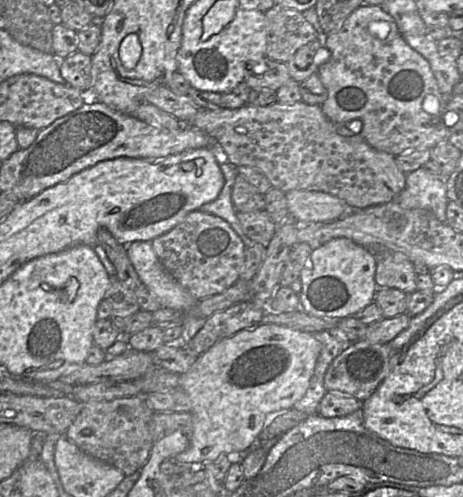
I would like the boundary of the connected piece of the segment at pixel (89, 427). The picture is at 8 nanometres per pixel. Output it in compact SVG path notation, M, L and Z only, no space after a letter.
M143 396L115 398L111 401L89 401L82 408L65 436L88 455L113 465L125 476L140 470L153 446L149 421L153 411Z

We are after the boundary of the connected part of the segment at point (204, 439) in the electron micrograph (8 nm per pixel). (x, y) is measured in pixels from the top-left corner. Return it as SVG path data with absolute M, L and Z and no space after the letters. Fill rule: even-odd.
M259 323L222 339L201 354L192 367L180 375L180 388L192 402L193 430L189 436L189 447L177 454L175 461L204 464L252 446L271 419L294 407L305 395L320 352L321 343L312 333L278 324Z

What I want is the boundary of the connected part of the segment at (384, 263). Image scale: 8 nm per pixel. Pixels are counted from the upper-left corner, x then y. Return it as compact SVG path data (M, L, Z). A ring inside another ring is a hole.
M404 254L374 256L377 258L375 283L378 289L395 288L407 294L417 291L413 262Z

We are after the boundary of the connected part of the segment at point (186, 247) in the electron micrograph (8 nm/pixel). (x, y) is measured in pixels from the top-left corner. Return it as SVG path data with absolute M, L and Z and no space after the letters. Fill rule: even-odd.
M200 210L190 212L179 224L151 241L159 261L172 277L197 300L222 293L237 280L244 265L245 246L228 222Z

